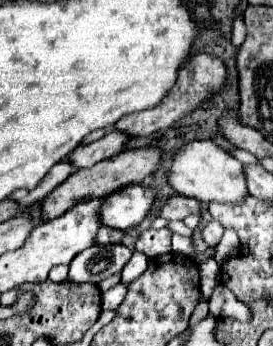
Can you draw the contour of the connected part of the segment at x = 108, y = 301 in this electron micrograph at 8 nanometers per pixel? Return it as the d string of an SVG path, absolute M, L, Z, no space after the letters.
M123 284L107 290L107 292L103 294L103 310L115 310L115 308L123 302L125 292L127 292L127 286L123 286Z

